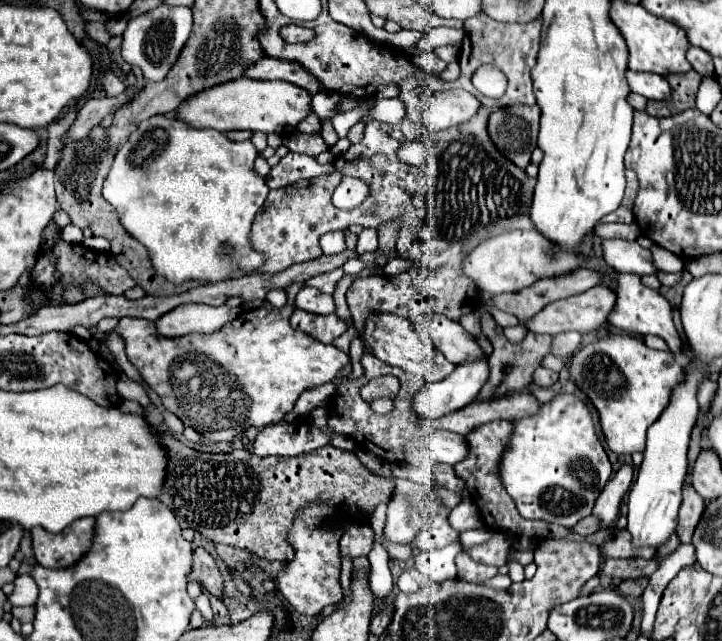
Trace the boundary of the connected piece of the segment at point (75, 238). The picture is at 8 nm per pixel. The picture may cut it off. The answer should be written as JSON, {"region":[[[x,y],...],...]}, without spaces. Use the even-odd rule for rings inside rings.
{"region":[[[68,225],[62,229],[62,239],[68,243],[82,243],[82,229],[76,225]]]}

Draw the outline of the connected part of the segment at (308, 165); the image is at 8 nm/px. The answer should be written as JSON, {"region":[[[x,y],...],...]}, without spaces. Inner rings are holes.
{"region":[[[288,153],[284,159],[280,159],[280,163],[270,171],[270,175],[266,177],[266,185],[268,189],[276,189],[276,187],[284,187],[288,183],[300,181],[300,179],[314,179],[314,177],[322,177],[322,175],[330,175],[334,173],[334,163],[328,165],[320,165],[316,159],[306,157],[306,155],[298,155],[298,153]]]}

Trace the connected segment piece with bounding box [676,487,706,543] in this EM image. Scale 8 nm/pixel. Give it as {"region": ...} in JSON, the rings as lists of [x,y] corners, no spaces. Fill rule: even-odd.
{"region":[[[692,487],[684,489],[684,499],[680,505],[680,519],[678,519],[678,529],[676,529],[682,543],[690,543],[694,527],[698,525],[704,509],[706,509],[706,501],[700,499],[700,495]]]}

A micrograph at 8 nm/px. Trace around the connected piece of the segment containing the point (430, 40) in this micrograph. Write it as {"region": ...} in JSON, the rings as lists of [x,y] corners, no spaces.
{"region":[[[436,27],[432,29],[430,33],[426,33],[426,37],[422,37],[418,43],[416,43],[416,49],[420,51],[430,51],[434,47],[440,47],[440,45],[452,45],[456,41],[462,41],[464,39],[464,31],[460,29],[448,29],[448,27]]]}

